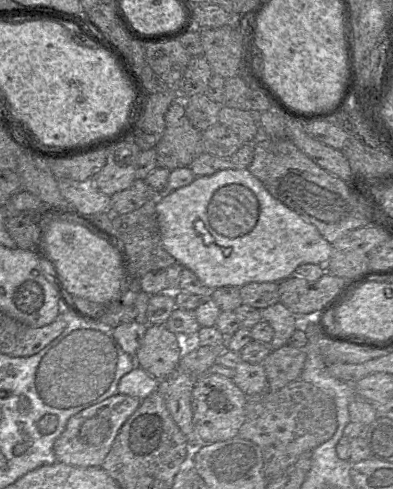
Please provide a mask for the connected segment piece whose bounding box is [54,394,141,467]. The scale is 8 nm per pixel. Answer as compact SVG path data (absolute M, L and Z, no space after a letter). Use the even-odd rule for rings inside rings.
M116 394L73 415L68 420L63 433L54 443L56 460L76 467L100 467L120 428L140 404L141 400L138 398Z

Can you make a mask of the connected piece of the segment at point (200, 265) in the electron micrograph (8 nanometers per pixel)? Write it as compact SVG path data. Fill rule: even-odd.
M224 169L209 176L195 177L187 186L178 188L170 193L155 194L157 221L161 233L161 240L166 251L183 268L191 270L207 287L216 289L224 286L241 288L249 283L281 282L295 274L296 268L301 264L325 265L331 256L331 243L319 232L317 227L306 221L298 213L274 198L264 187L262 182L248 169Z

